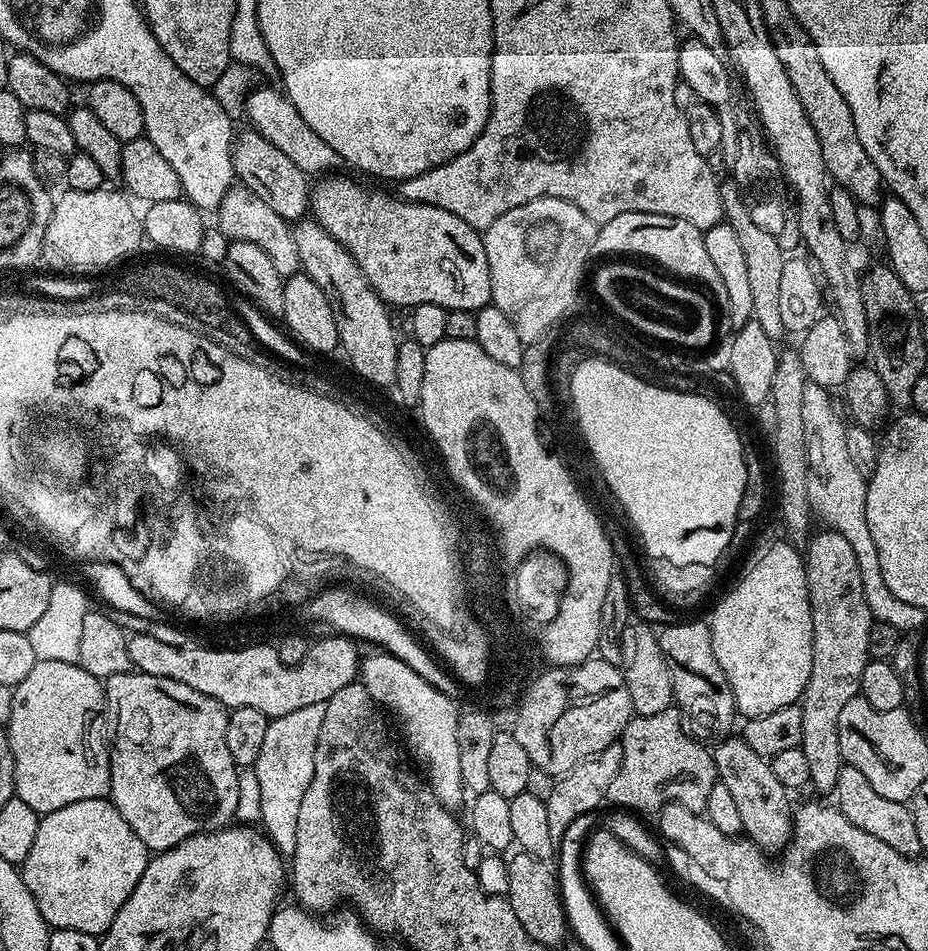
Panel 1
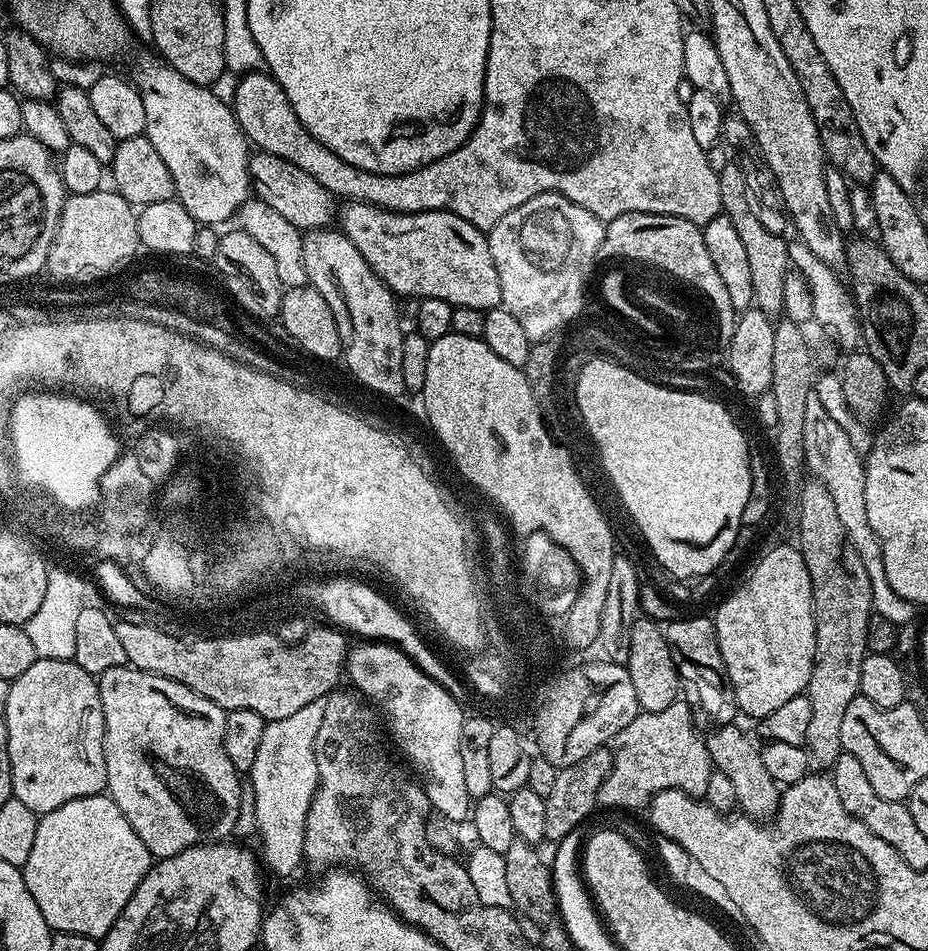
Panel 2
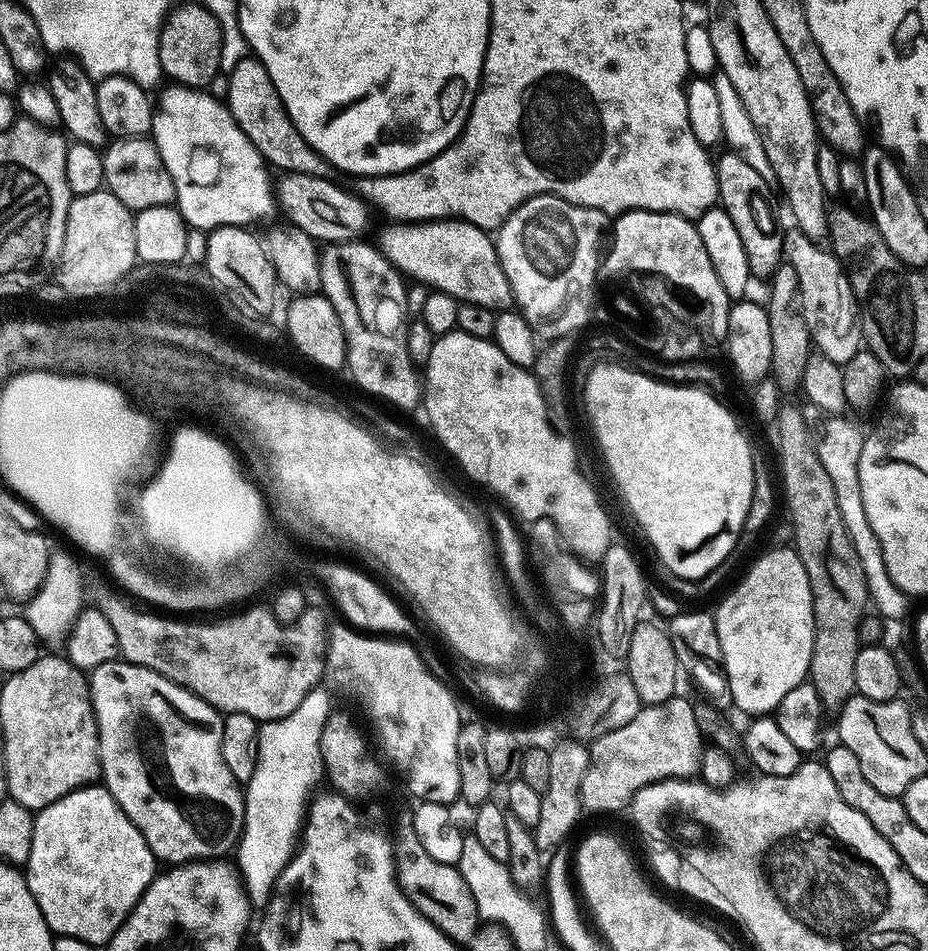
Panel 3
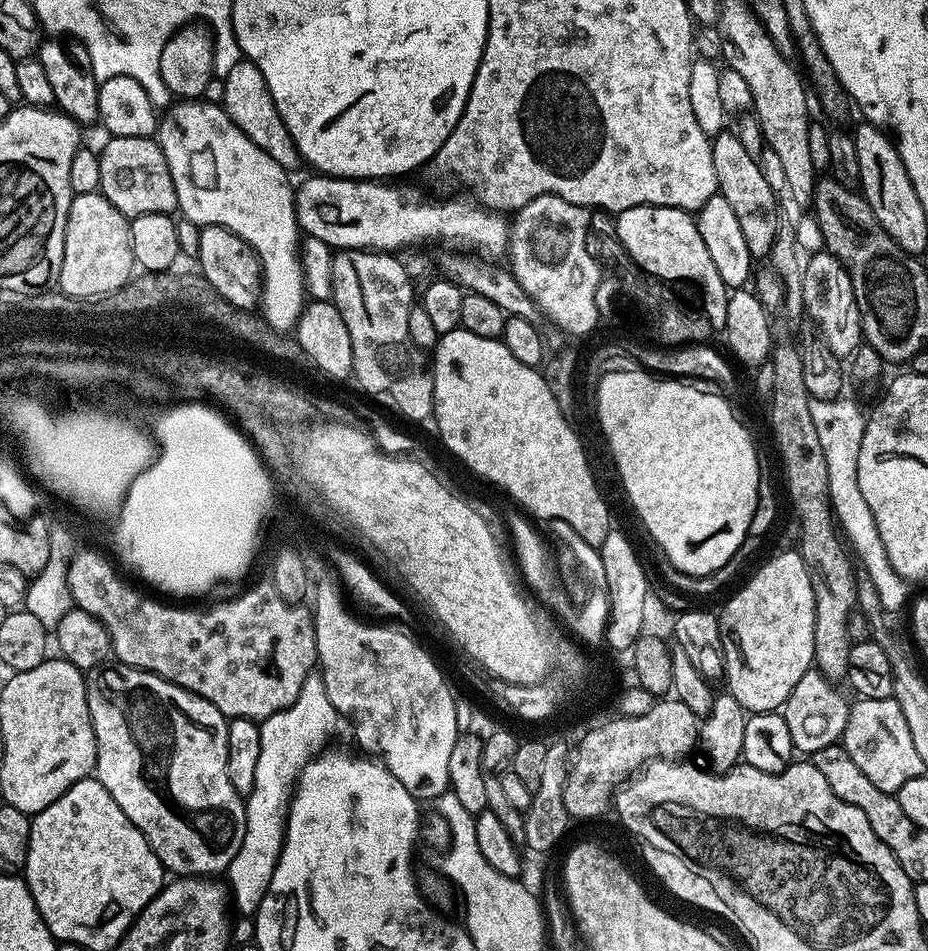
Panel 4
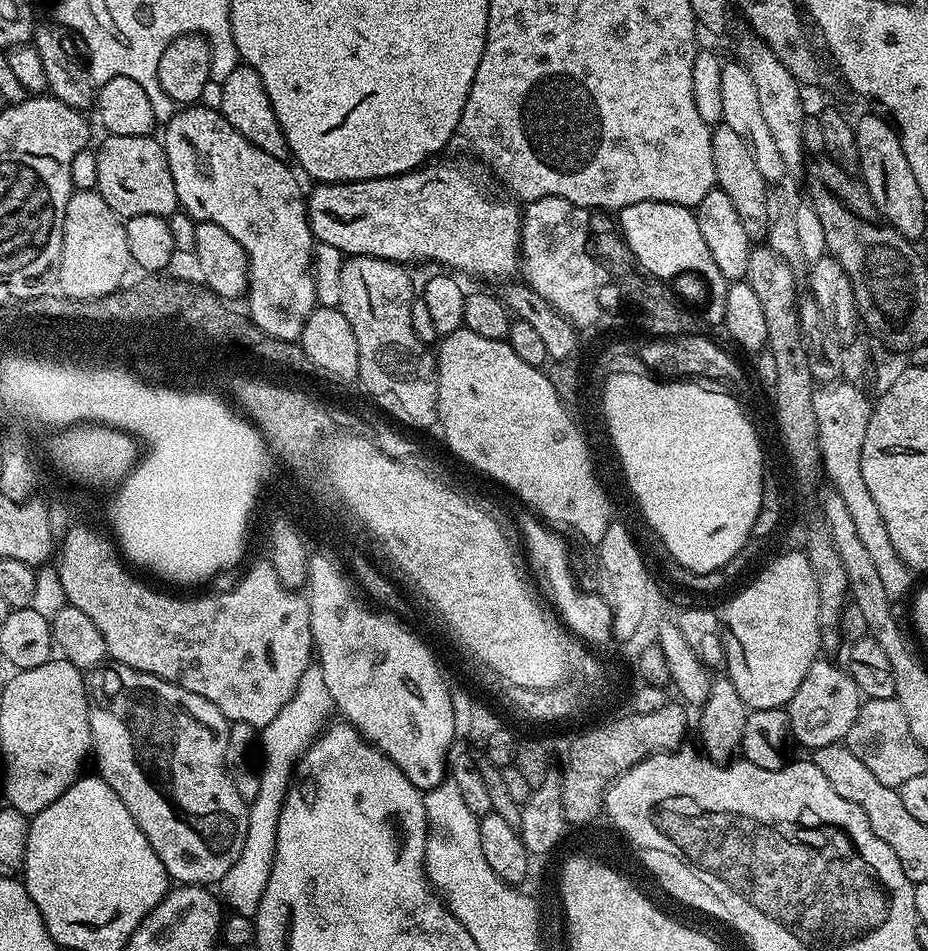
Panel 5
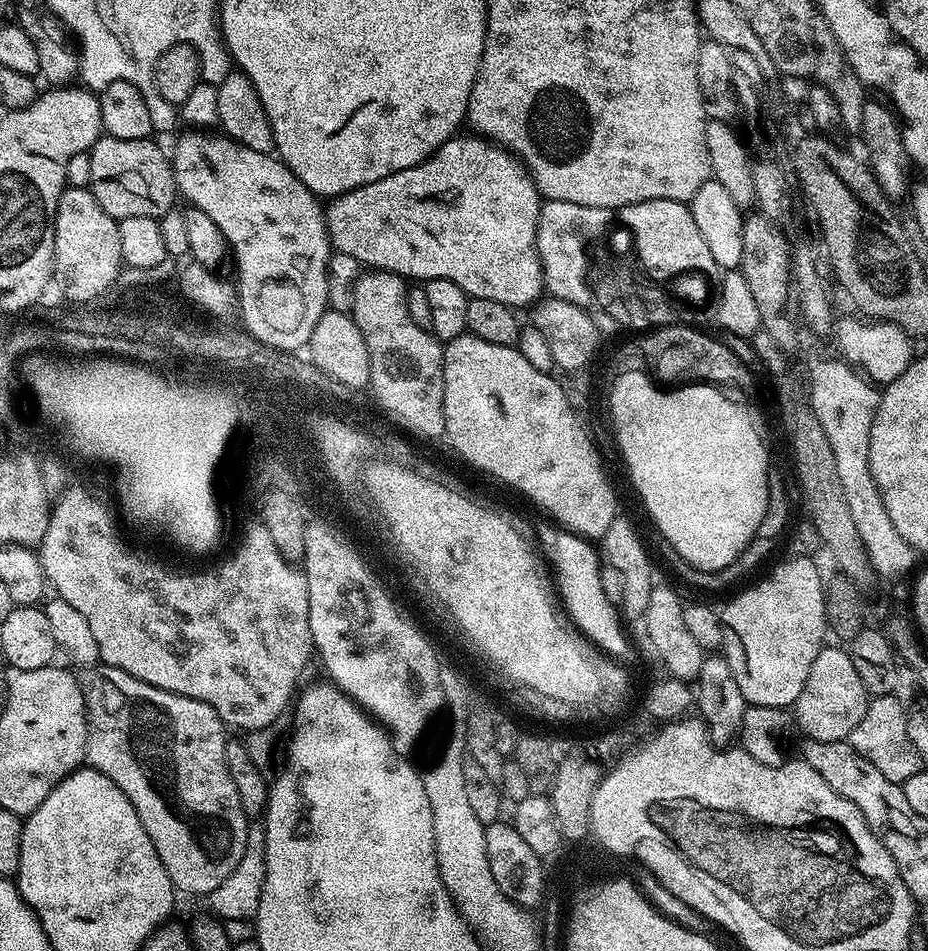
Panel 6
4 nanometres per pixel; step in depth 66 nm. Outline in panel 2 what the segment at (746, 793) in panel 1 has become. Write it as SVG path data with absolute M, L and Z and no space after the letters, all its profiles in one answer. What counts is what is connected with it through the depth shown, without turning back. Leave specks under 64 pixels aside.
M737 723L717 725L712 732L705 735L704 745L707 748L707 753L710 754L713 767L717 771L724 773L726 778L730 778L733 783L736 805L739 811L755 820L771 819L777 810L780 797L780 788L776 780L770 778L770 774L766 771L766 766L763 765L761 752L758 744L754 744L749 736L738 727Z

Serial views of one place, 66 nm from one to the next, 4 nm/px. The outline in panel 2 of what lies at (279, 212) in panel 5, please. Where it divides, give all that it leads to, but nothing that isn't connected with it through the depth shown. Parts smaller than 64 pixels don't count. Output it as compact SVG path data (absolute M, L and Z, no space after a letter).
M151 55L141 58L140 65L136 68L136 76L134 75L135 86L142 94L142 106L146 106L146 126L144 131L150 143L154 146L154 150L158 150L158 154L162 154L162 162L166 162L166 166L170 166L170 174L176 183L176 199L179 200L180 204L193 216L197 225L220 226L223 220L228 220L231 216L233 219L239 213L240 207L250 198L250 181L248 178L250 145L244 132L238 126L236 115L232 112L231 107L219 101L212 93L211 87L190 82L190 78L182 78L182 74L178 74L178 70L171 68L159 55Z

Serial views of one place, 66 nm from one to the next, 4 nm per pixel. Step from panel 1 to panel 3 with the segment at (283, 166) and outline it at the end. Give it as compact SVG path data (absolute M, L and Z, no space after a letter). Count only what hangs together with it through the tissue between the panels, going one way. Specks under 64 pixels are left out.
M289 172L279 177L274 184L274 196L278 208L288 215L293 229L305 232L316 242L335 242L338 240L355 240L361 235L364 223L368 220L369 209L359 196L339 188L335 179L310 174Z

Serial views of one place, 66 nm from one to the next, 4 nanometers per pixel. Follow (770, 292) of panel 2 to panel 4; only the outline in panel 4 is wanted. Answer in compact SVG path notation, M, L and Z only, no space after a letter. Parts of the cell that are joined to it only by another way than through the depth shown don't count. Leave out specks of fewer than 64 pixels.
M725 130L712 140L712 157L714 158L714 178L716 191L734 209L738 217L738 226L746 238L746 250L750 250L753 261L771 257L777 231L782 218L776 214L778 197L766 180L761 163L750 158L739 137L732 131Z

